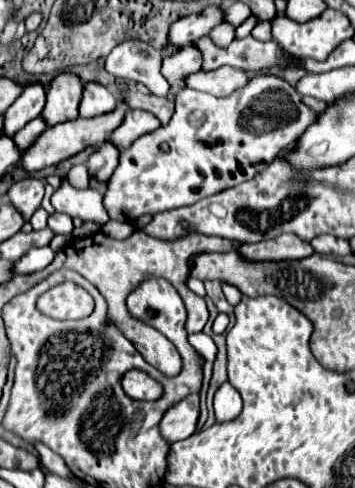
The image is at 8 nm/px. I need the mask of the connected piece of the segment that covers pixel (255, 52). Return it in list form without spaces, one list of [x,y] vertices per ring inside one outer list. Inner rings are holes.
[[[208,36],[200,38],[198,48],[204,56],[202,70],[216,70],[220,66],[234,66],[248,72],[268,72],[272,66],[288,60],[288,54],[274,42],[258,42],[252,36],[234,40],[228,48],[218,48]]]

